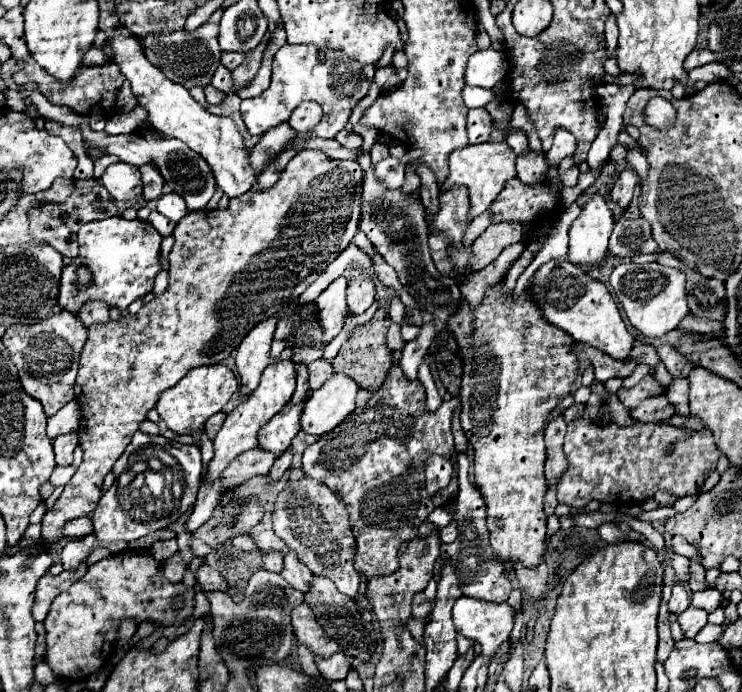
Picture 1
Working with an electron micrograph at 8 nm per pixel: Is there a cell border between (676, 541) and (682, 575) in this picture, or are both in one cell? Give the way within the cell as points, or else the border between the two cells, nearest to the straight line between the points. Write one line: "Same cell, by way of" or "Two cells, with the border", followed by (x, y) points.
Two cells, with the border (671, 552), (679, 554), (681, 556), (686, 556), (691, 561)

